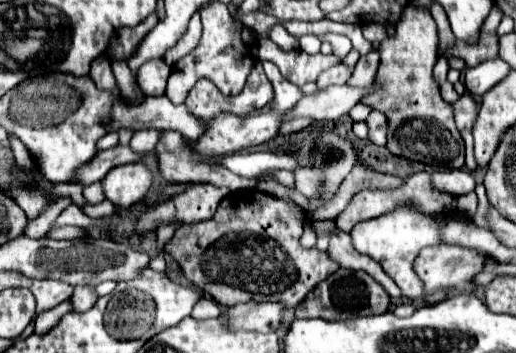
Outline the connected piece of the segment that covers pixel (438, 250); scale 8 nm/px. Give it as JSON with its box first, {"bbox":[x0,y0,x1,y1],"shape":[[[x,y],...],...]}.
{"bbox":[414,245,494,293],"shape":[[[434,245],[426,247],[418,253],[418,259],[414,261],[414,271],[416,275],[424,281],[424,291],[434,293],[438,289],[456,289],[464,293],[474,293],[476,283],[474,277],[484,271],[490,263],[494,263],[492,257],[486,257],[484,253],[478,253],[476,249],[466,249],[458,245]]]}

